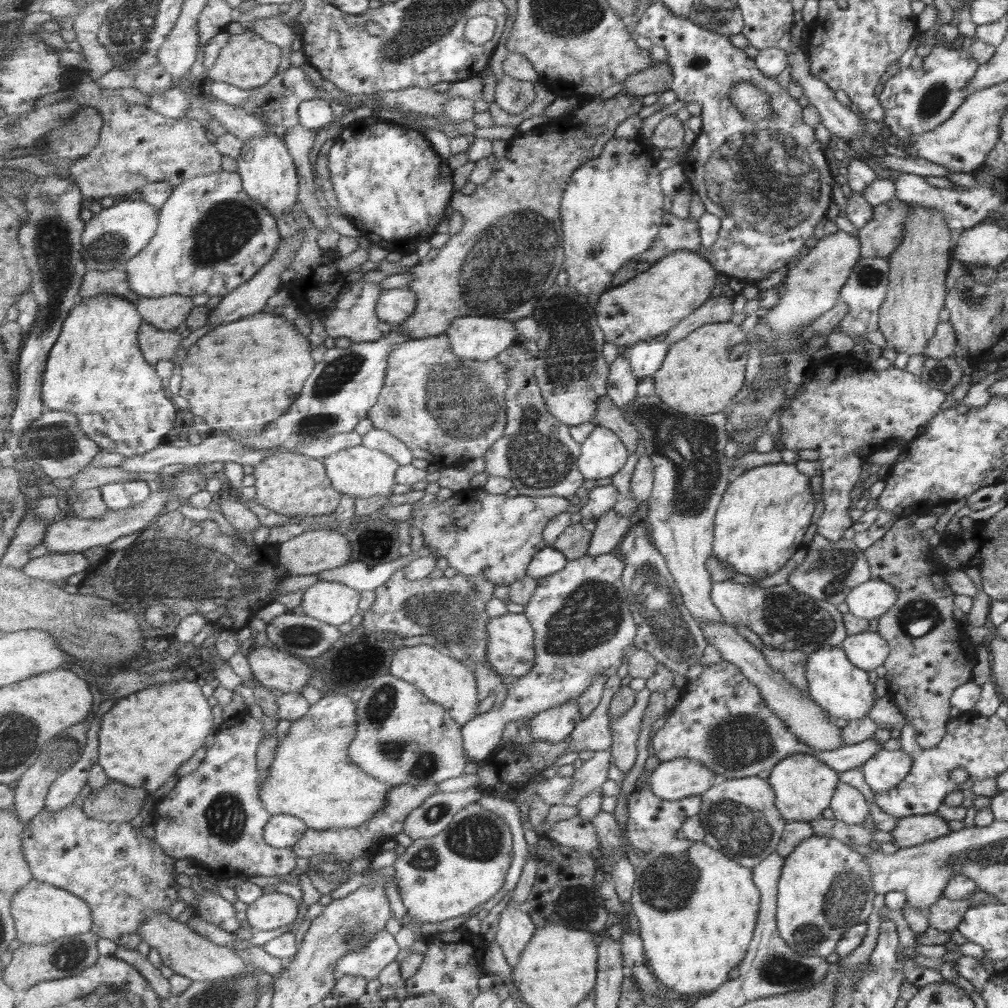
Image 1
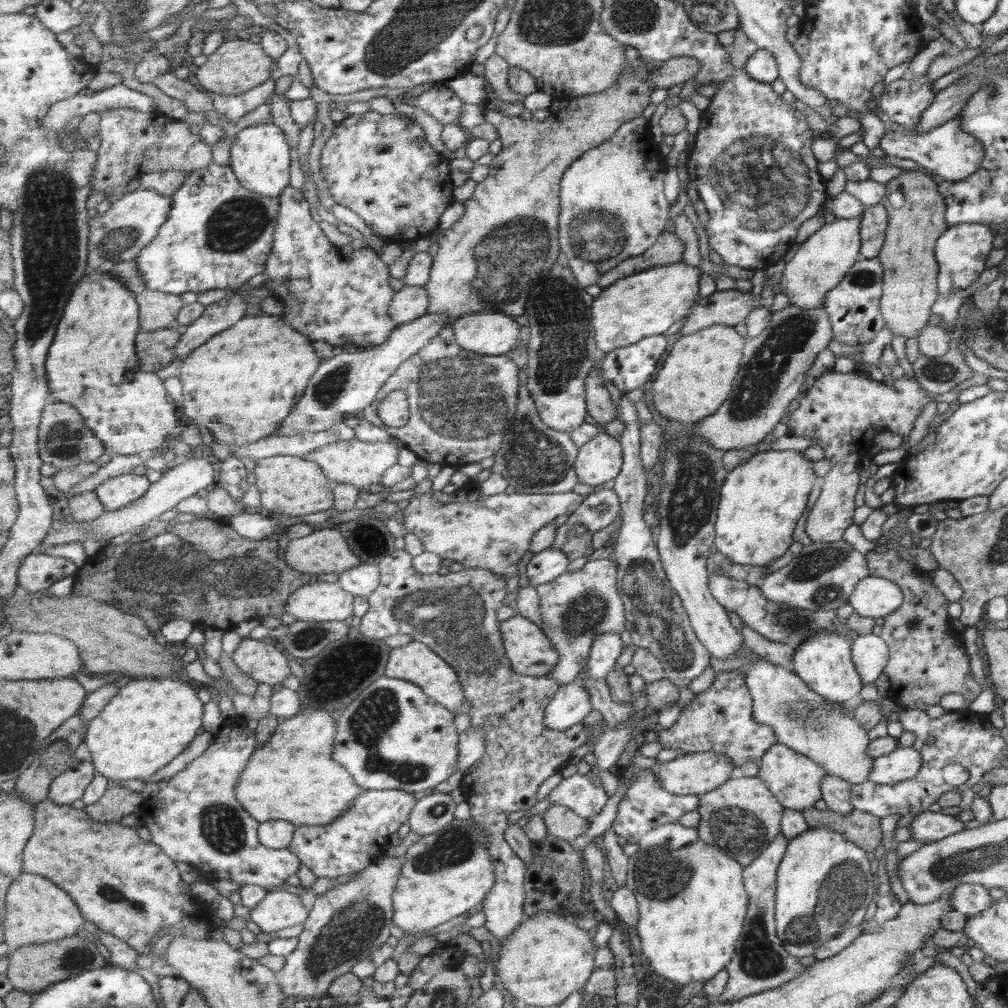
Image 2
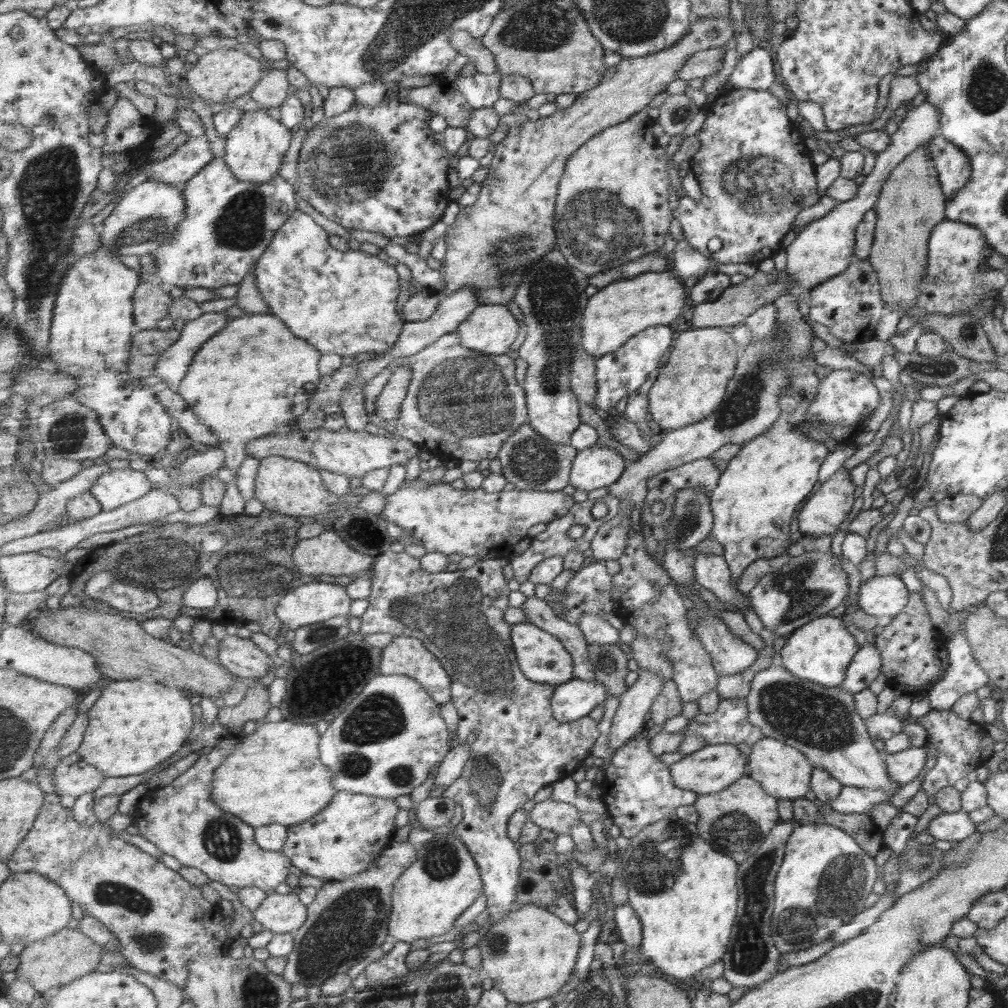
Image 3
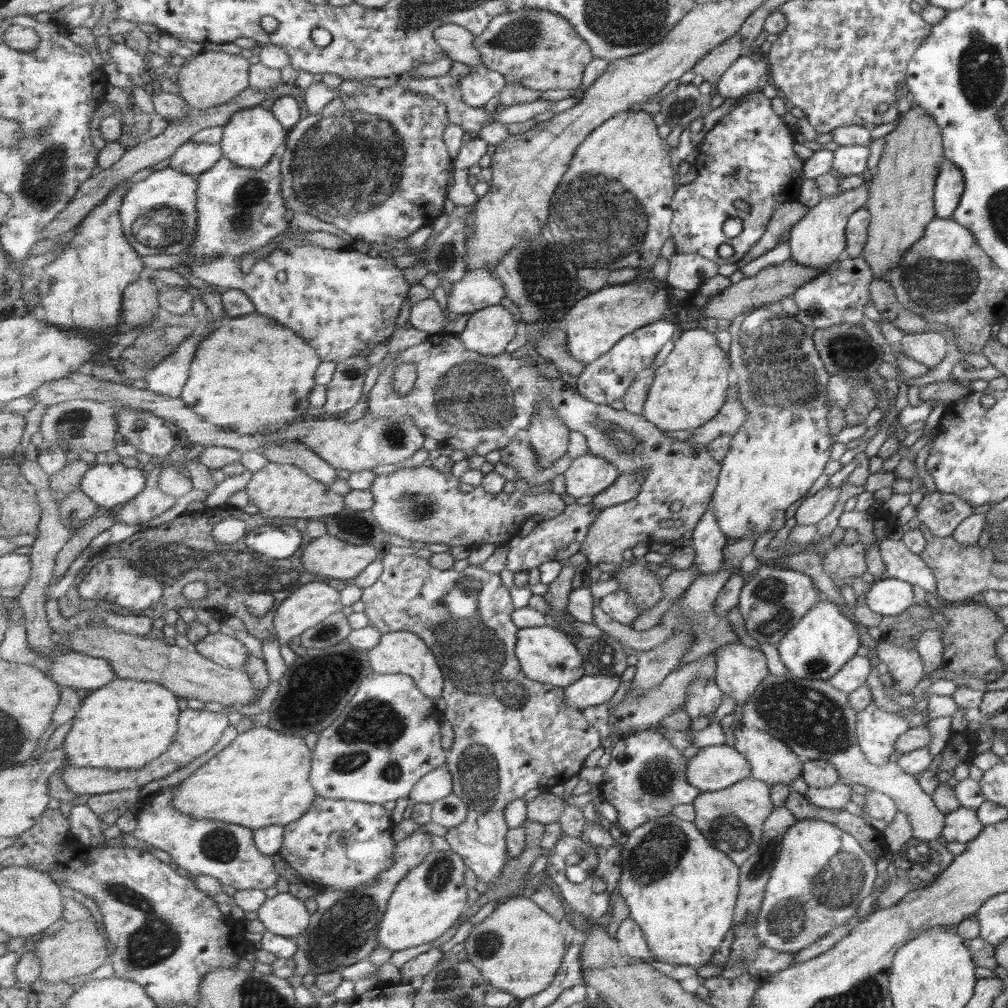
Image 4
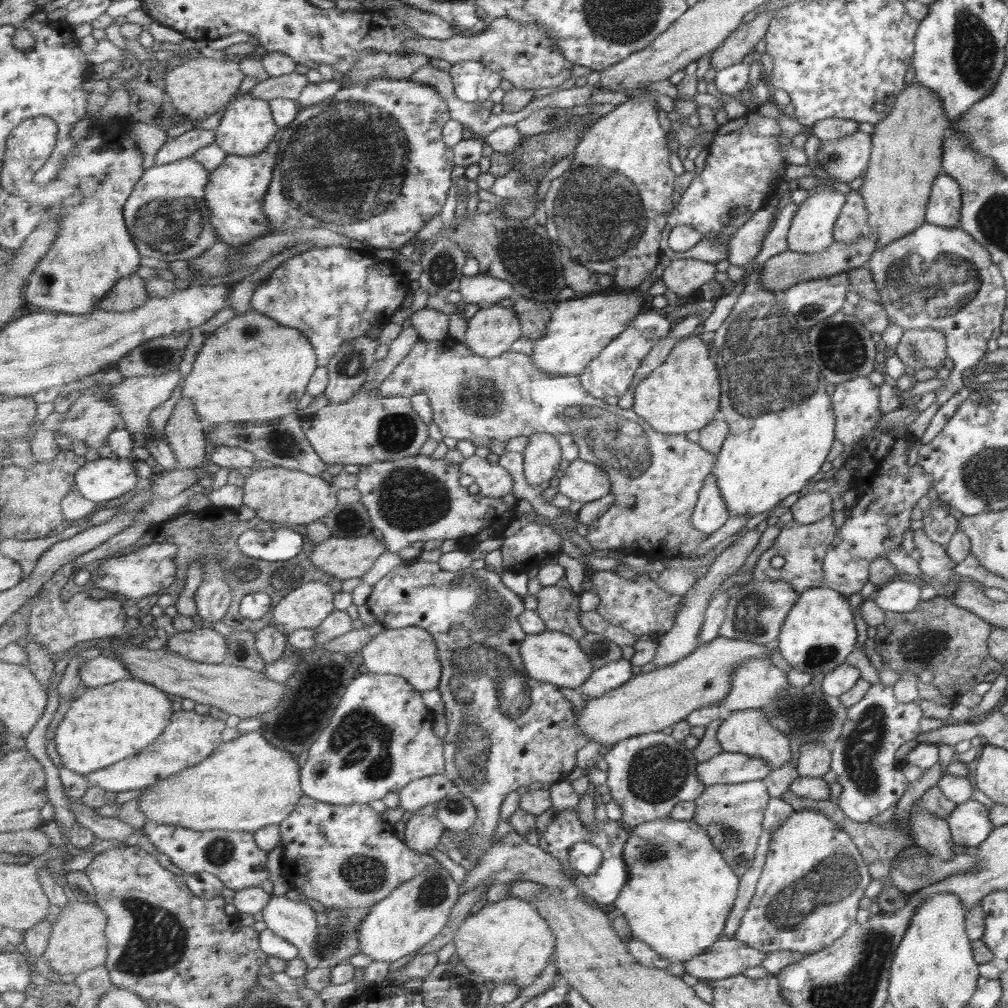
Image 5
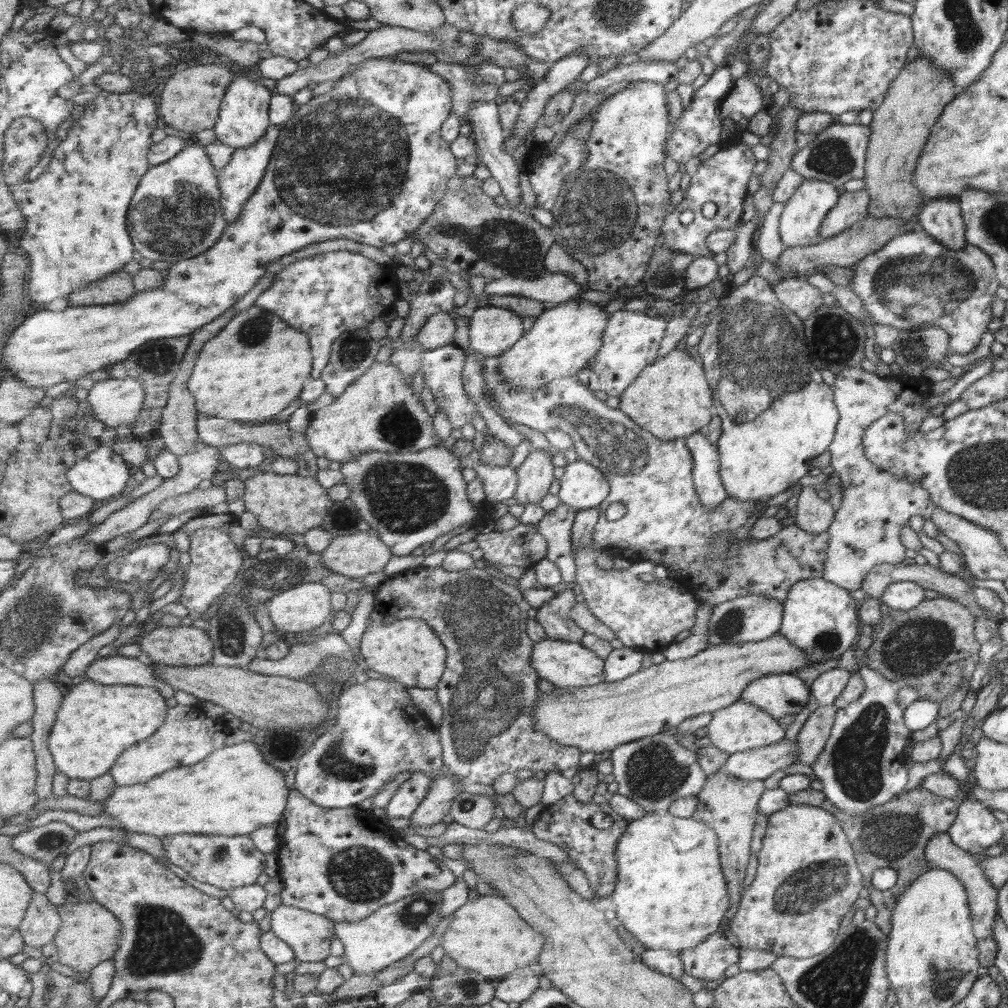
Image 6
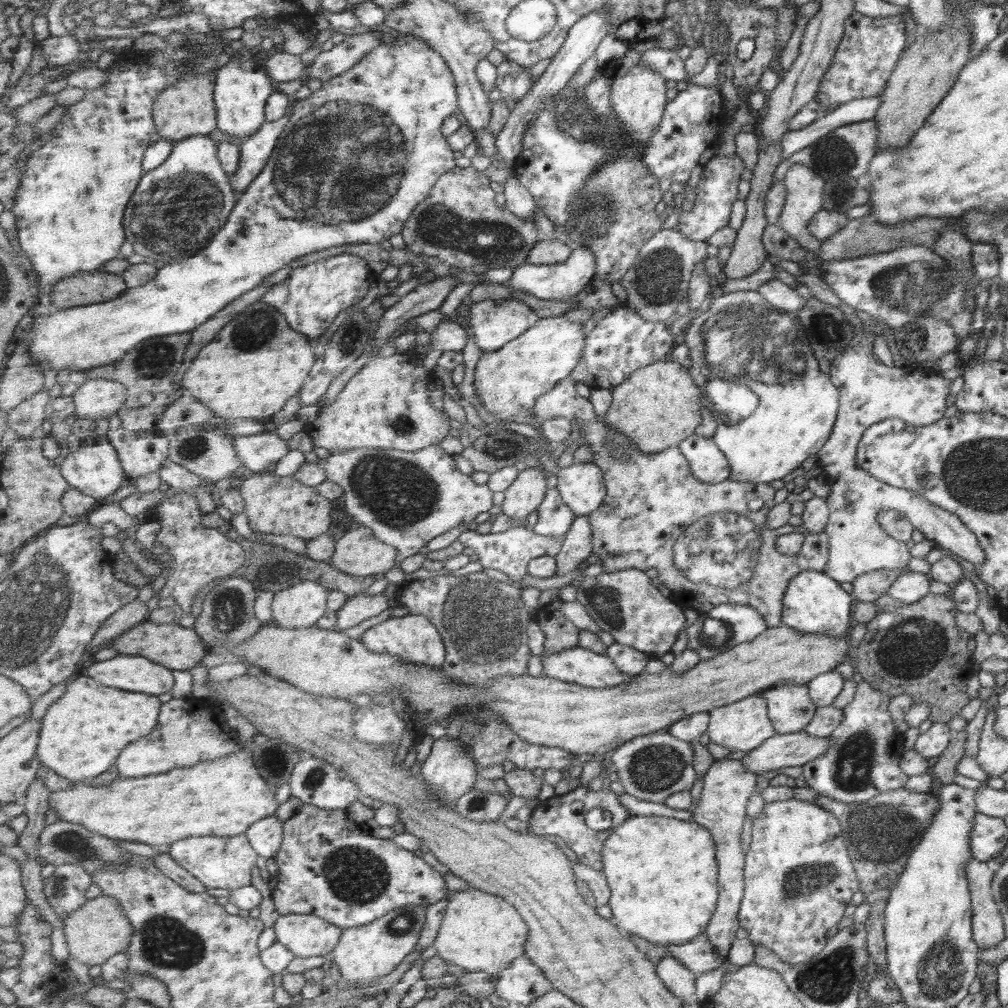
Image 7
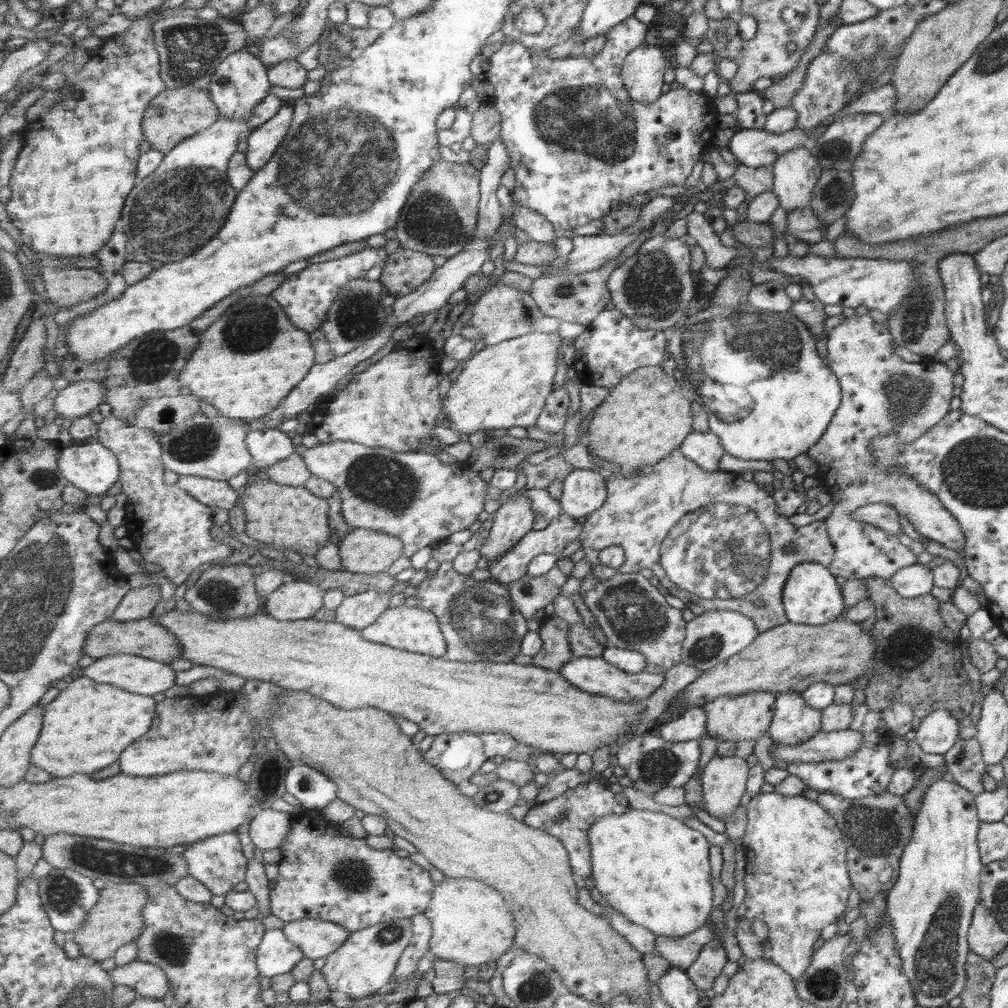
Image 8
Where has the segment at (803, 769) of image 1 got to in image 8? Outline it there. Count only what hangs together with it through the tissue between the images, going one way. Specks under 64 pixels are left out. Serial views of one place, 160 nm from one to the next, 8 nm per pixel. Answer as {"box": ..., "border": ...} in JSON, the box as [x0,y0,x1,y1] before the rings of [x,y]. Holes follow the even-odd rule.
{"box":[703,691,776,742],"border":[[[757,691],[742,695],[721,695],[703,705],[708,717],[708,736],[719,742],[739,742],[739,740],[757,740],[766,731],[773,718],[776,694]]]}

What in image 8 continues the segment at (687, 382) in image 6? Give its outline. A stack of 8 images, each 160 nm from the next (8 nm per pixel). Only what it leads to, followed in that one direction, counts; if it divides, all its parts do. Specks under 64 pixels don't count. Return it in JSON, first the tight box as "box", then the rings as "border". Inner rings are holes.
{"box":[587,365,694,469],"border":[[[661,365],[659,366],[650,366],[650,367],[641,367],[636,371],[631,372],[628,376],[625,376],[621,383],[618,386],[610,388],[609,396],[605,398],[605,400],[596,408],[593,418],[588,425],[588,436],[587,440],[589,441],[588,449],[592,455],[596,455],[601,459],[612,462],[613,464],[617,464],[623,467],[623,469],[629,468],[641,468],[642,466],[651,466],[653,464],[657,464],[661,462],[661,460],[665,459],[666,456],[672,454],[673,451],[680,449],[684,440],[687,438],[687,435],[694,430],[693,421],[693,409],[692,402],[689,399],[683,396],[683,392],[681,392],[681,388],[685,386],[683,382],[677,382],[673,376],[669,376],[669,374],[665,374],[663,372],[663,368]]]}

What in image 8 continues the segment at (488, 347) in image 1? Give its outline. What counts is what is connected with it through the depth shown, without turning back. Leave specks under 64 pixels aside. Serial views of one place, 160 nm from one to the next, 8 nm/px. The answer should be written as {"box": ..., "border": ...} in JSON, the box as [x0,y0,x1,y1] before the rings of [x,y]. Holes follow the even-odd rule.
{"box":[469,283,561,346],"border":[[[497,283],[496,286],[491,285],[491,288],[474,304],[474,312],[469,324],[482,334],[485,344],[491,346],[533,332],[557,332],[561,321],[543,314],[531,293]]]}

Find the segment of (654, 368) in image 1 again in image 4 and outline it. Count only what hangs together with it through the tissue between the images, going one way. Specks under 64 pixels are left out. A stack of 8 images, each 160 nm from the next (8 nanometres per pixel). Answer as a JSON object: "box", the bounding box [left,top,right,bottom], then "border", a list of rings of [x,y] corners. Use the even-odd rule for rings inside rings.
{"box":[575,320,677,405],"border":[[[659,320],[659,322],[653,322],[649,326],[639,328],[624,336],[607,354],[588,363],[583,370],[583,376],[579,376],[577,379],[575,389],[579,394],[589,397],[589,400],[597,402],[597,404],[609,405],[613,404],[615,400],[623,401],[629,388],[637,382],[637,374],[651,367],[653,360],[661,352],[661,348],[673,338],[675,330],[677,328],[671,322]]]}

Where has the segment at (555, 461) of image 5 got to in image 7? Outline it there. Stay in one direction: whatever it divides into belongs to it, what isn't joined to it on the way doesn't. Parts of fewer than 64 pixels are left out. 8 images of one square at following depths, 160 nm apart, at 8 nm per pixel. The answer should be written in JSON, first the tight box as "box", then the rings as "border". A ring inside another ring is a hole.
{"box":[503,466,547,527],"border":[[[529,466],[520,471],[517,480],[504,492],[503,512],[512,519],[512,527],[528,526],[527,518],[535,512],[547,494],[547,478],[541,469]]]}

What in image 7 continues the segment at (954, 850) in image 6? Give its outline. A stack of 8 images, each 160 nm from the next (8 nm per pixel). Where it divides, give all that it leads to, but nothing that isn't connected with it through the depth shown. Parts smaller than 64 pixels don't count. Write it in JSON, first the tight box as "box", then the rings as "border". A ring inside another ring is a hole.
{"box":[963,858,1004,951],"border":[[[971,858],[963,869],[970,892],[970,927],[979,951],[995,946],[1004,937],[1002,918],[993,902],[990,884],[993,872],[986,864]]]}

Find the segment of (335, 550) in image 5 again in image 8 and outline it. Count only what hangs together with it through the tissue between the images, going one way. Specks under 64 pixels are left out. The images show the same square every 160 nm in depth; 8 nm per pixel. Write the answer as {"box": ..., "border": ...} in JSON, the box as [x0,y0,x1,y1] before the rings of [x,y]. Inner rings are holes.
{"box":[338,528,406,573],"border":[[[367,528],[353,529],[341,541],[338,549],[345,570],[356,573],[385,572],[399,556],[406,554],[404,542],[398,536]]]}

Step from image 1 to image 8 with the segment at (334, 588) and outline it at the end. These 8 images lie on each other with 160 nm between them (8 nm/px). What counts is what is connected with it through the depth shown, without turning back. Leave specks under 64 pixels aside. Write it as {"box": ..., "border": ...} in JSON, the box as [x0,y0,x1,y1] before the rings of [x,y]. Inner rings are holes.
{"box":[263,580,325,621],"border":[[[288,580],[268,596],[263,611],[283,621],[313,619],[324,606],[325,593],[311,580]]]}

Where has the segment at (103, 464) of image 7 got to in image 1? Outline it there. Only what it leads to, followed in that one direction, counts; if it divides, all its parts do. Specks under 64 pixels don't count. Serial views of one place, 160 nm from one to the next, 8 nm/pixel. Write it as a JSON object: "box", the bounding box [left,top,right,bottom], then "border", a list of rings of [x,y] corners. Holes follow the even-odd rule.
{"box":[102,480,151,510],"border":[[[143,480],[121,481],[102,486],[103,500],[113,510],[123,510],[144,503],[151,496],[149,484]]]}

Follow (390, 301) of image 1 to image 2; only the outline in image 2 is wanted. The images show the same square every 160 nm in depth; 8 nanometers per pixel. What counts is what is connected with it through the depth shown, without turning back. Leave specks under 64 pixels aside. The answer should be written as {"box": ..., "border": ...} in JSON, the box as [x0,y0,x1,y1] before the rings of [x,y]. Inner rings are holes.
{"box":[389,285,429,326],"border":[[[405,285],[400,291],[395,292],[389,316],[392,316],[393,321],[400,326],[426,316],[427,311],[429,311],[427,290],[424,287]]]}

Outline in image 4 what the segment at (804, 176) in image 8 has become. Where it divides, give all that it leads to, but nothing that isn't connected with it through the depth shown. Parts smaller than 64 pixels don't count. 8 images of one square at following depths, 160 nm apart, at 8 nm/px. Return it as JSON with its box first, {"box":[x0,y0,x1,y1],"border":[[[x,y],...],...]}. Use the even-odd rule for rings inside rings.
{"box":[788,181,868,274],"border":[[[868,181],[858,187],[841,191],[836,195],[821,196],[815,206],[808,207],[802,217],[790,228],[788,235],[788,248],[791,254],[789,259],[799,266],[813,268],[818,274],[831,270],[836,263],[844,257],[845,236],[844,228],[847,217],[859,207],[863,207],[868,197]]]}

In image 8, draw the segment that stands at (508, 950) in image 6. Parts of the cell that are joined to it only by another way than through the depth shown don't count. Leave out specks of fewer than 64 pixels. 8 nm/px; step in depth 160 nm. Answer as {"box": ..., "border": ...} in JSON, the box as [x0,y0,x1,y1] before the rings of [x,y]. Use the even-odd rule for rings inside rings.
{"box":[424,877,517,968],"border":[[[446,877],[444,881],[437,883],[433,900],[424,912],[431,919],[434,930],[430,955],[478,968],[501,958],[515,943],[513,938],[516,938],[517,932],[512,908],[503,896],[496,888],[479,880]]]}

